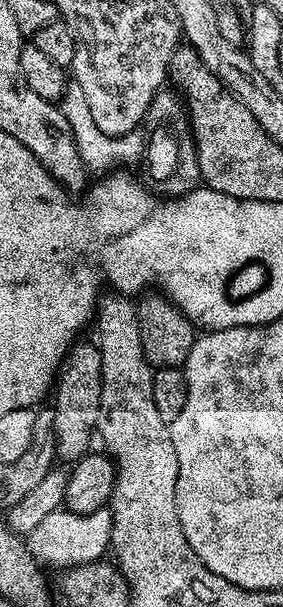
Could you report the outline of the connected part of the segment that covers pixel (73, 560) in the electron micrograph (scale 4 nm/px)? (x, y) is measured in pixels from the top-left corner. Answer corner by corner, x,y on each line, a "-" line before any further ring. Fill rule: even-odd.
60,509
49,513
49,517
44,517
41,525
37,525
37,529
33,529
33,533
26,536
25,547
40,564
48,563
51,567
59,567
58,569
80,567
86,563
98,563
108,554
112,529
110,510
78,515

